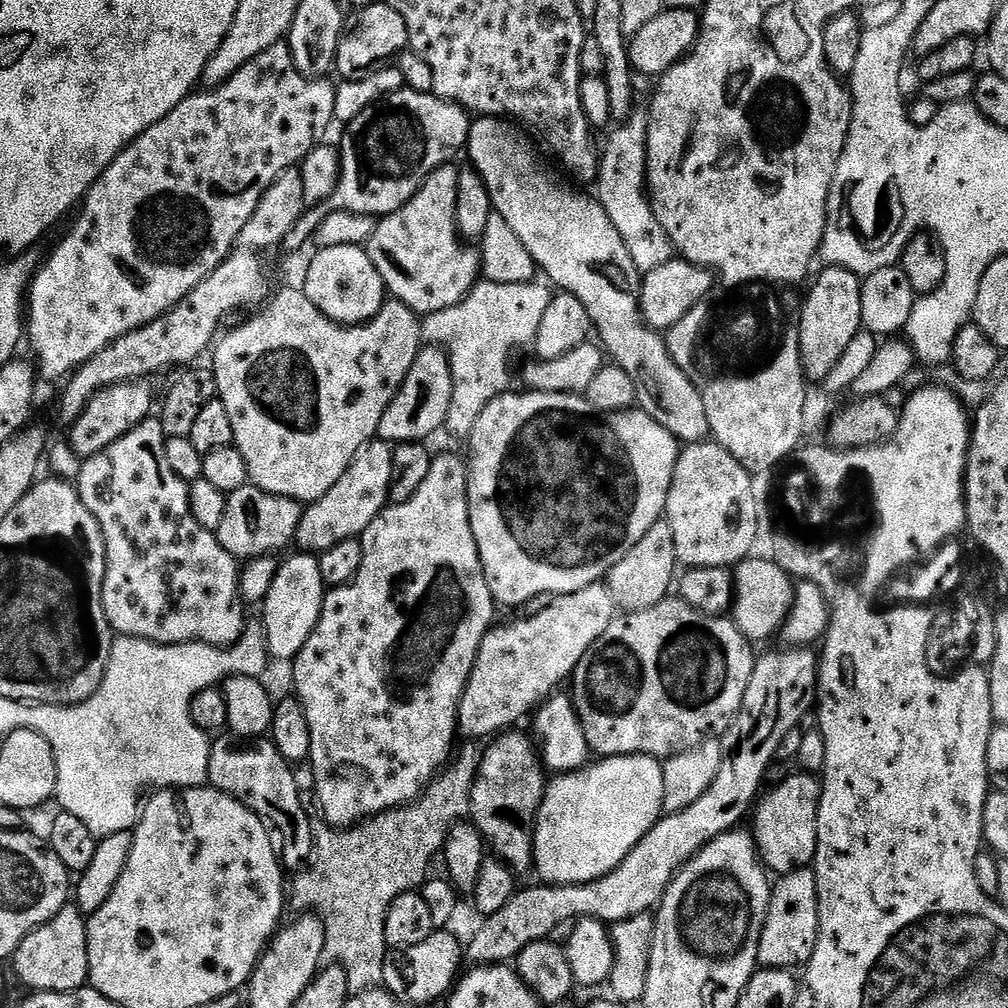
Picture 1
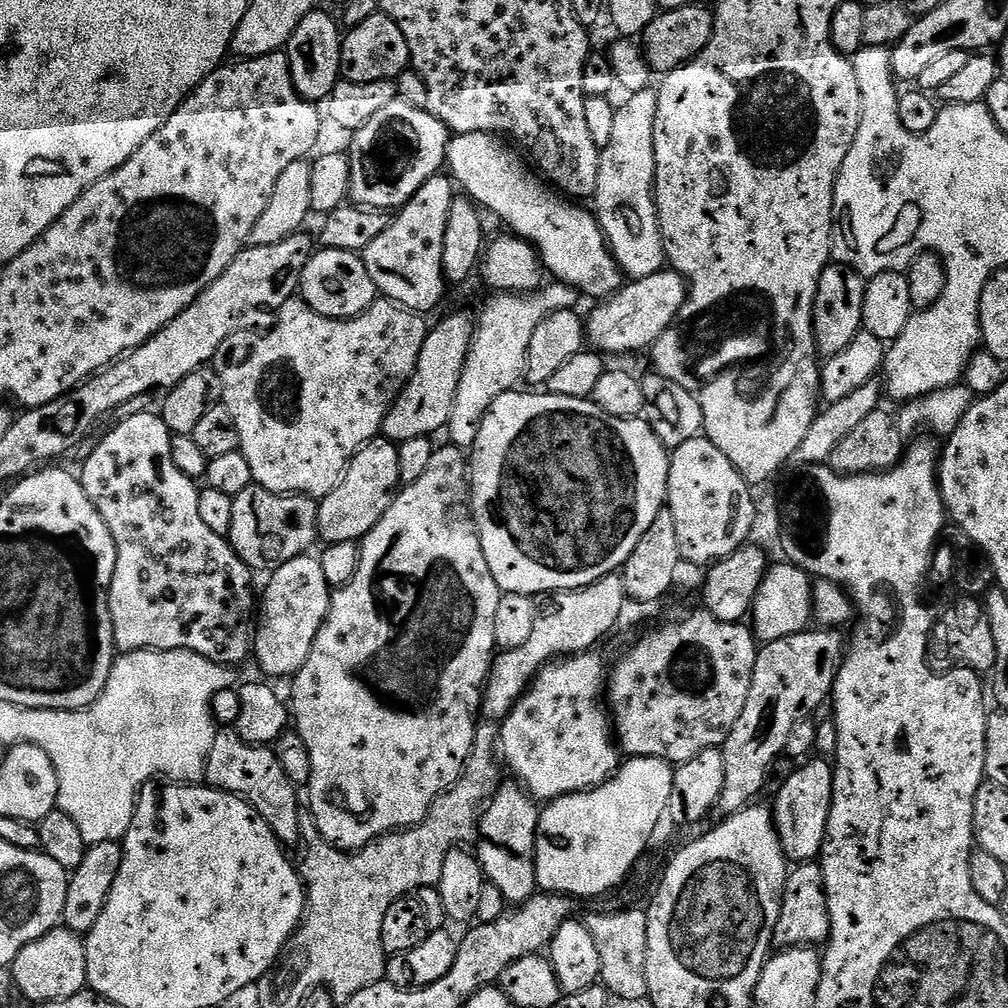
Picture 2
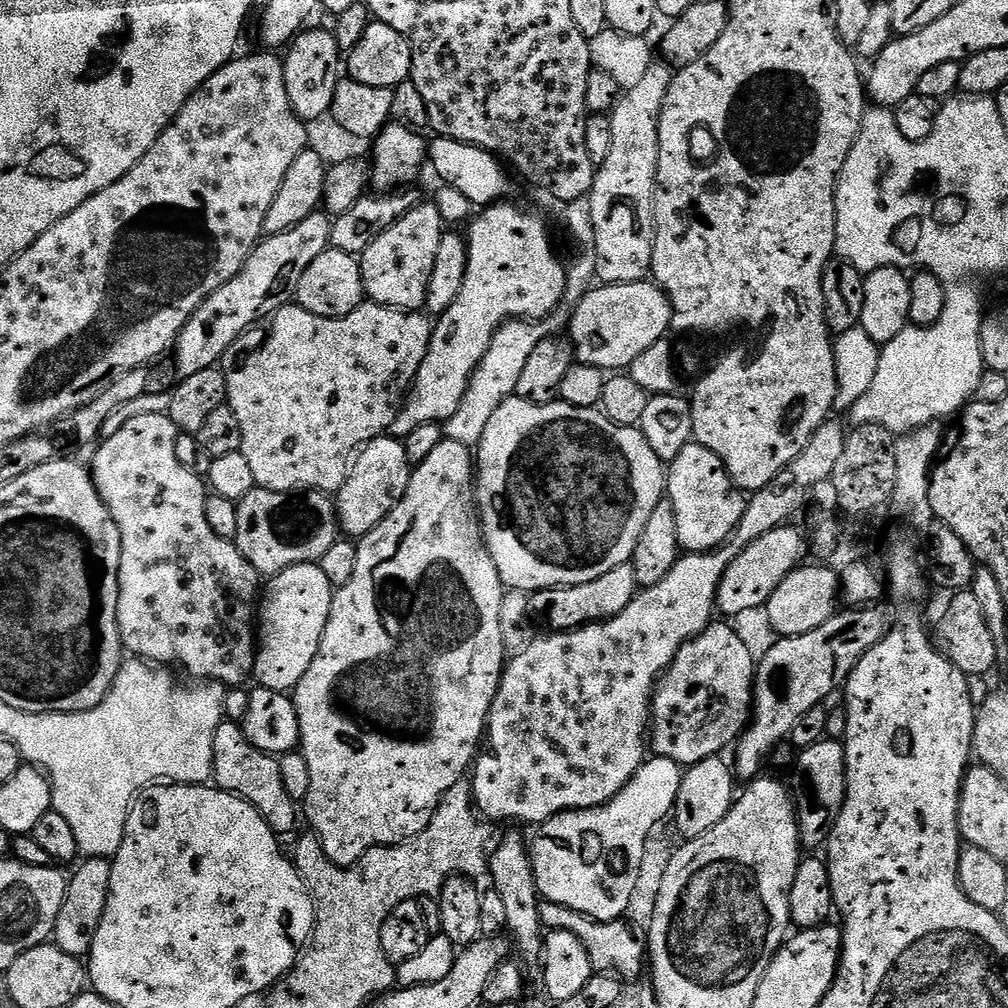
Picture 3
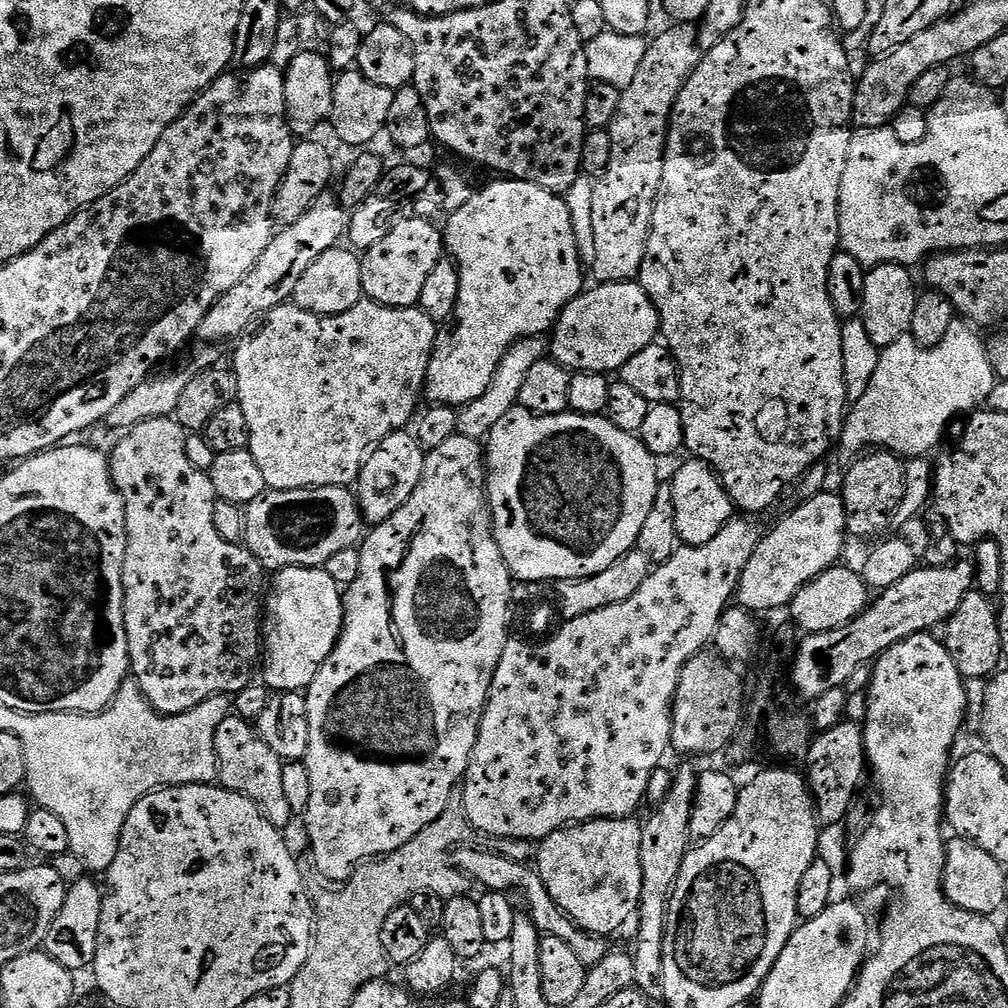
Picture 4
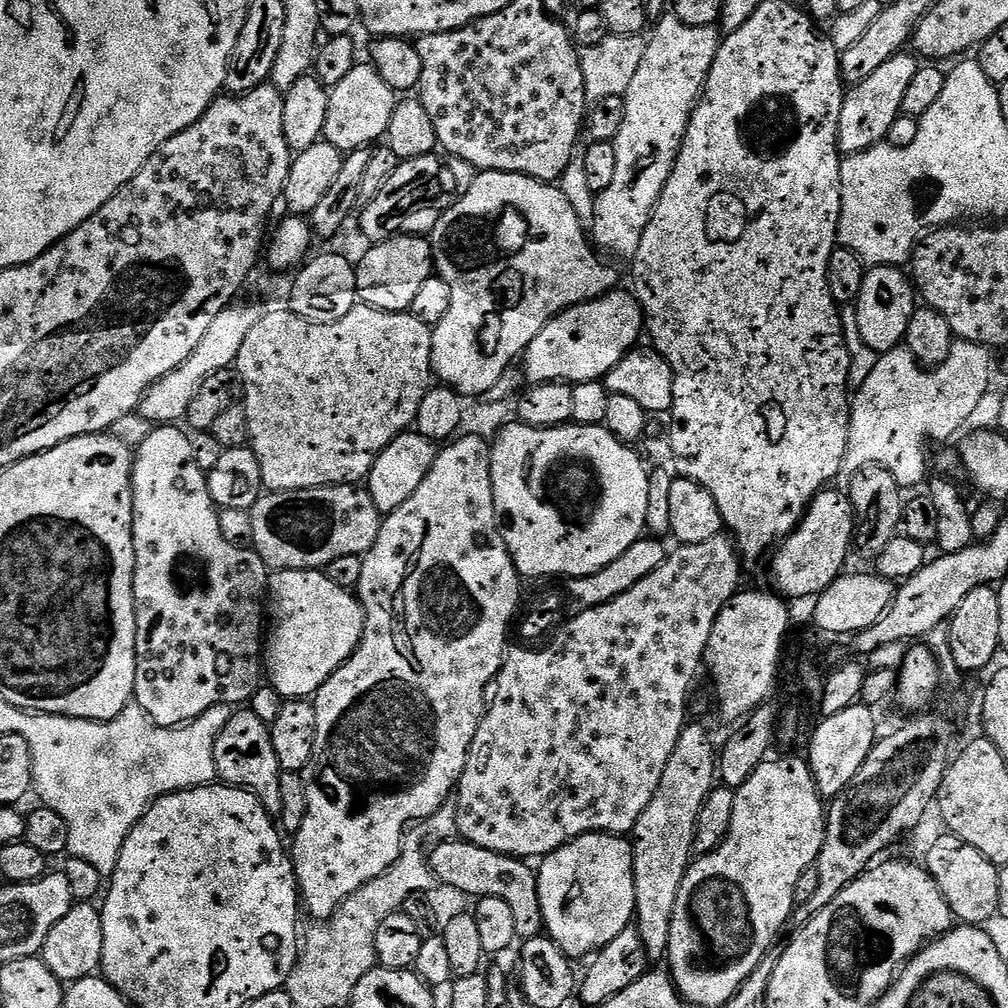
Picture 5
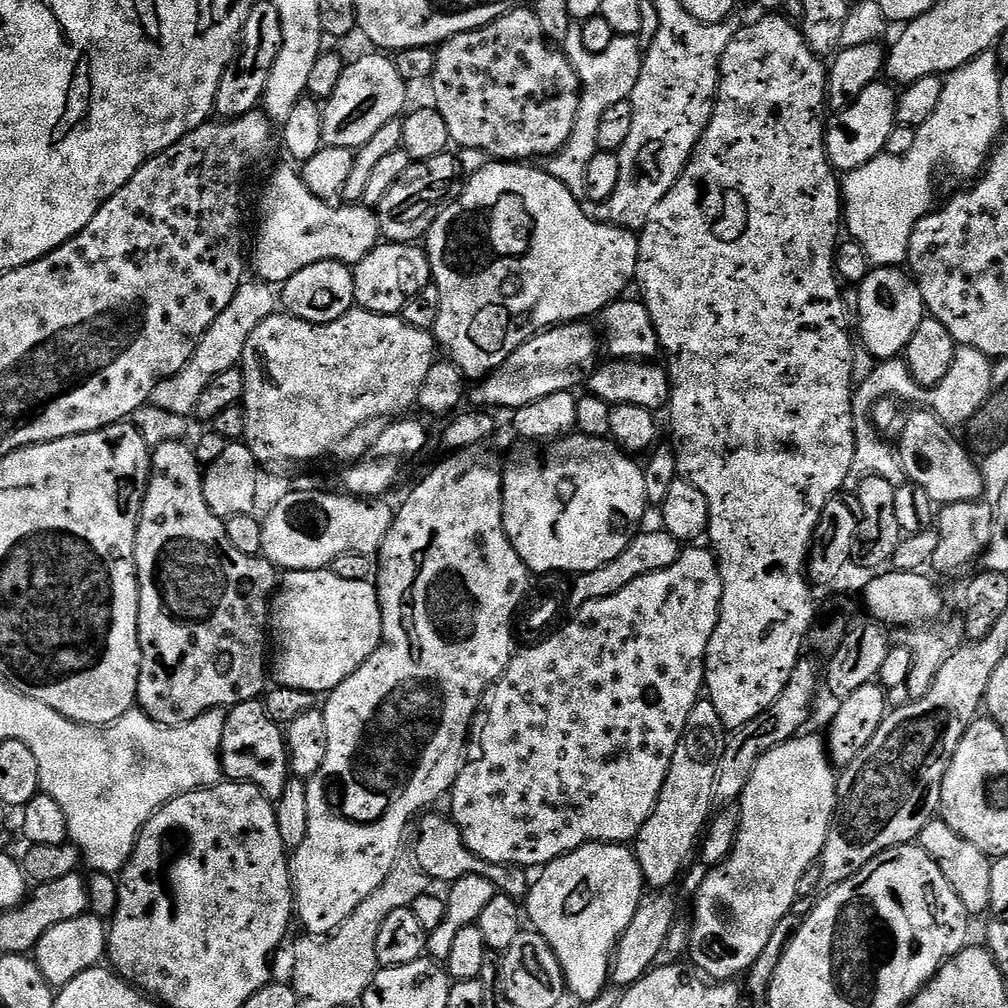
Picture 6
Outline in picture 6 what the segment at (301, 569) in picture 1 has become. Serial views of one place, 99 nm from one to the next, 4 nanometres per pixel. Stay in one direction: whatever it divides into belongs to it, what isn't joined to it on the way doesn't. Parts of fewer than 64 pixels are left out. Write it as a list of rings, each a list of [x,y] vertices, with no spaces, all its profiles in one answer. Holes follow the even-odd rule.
[[[323,568],[310,570],[309,572],[284,572],[279,577],[278,587],[270,601],[270,640],[274,645],[274,656],[276,652],[276,672],[280,675],[280,680],[278,680],[279,687],[306,690],[307,692],[317,694],[330,693],[339,684],[346,682],[346,678],[350,678],[350,674],[354,674],[360,669],[362,662],[366,662],[366,658],[370,658],[370,654],[374,654],[374,650],[378,650],[378,646],[383,638],[380,596],[376,593],[376,585],[372,580],[367,580],[366,582],[346,582],[346,578],[338,578],[338,574]]]

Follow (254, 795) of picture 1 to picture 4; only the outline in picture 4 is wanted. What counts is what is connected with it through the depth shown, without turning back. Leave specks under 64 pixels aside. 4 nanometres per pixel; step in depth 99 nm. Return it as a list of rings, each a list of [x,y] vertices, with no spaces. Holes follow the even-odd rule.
[[[230,714],[224,719],[222,726],[218,726],[218,734],[214,734],[214,750],[216,751],[216,774],[219,787],[228,788],[232,792],[250,798],[250,802],[254,802],[254,806],[258,806],[258,810],[262,810],[262,818],[266,818],[266,822],[270,822],[270,826],[281,830],[287,829],[287,824],[294,820],[294,814],[290,810],[290,802],[287,801],[282,787],[282,770],[285,761],[280,760],[278,754],[274,754],[274,750],[270,750],[270,746],[266,746],[266,742],[262,742],[255,727],[241,716]]]

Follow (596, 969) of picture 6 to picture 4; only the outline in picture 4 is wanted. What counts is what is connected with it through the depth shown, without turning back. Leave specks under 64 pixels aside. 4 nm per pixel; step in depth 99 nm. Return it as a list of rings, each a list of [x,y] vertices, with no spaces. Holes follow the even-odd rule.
[[[625,818],[622,820],[588,820],[585,824],[573,824],[566,828],[559,828],[554,834],[550,834],[545,840],[539,841],[536,852],[535,867],[538,869],[542,882],[546,882],[546,890],[550,898],[559,906],[570,919],[582,930],[594,933],[595,936],[611,937],[612,932],[616,932],[624,923],[631,921],[635,917],[640,906],[640,895],[642,894],[642,858],[640,857],[640,847],[642,846],[642,834],[640,829],[641,821],[636,818]]]

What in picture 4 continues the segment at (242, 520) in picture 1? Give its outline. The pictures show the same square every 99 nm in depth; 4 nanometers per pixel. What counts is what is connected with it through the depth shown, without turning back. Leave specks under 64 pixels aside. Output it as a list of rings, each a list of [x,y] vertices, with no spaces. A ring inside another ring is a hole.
[[[322,486],[302,490],[265,490],[254,502],[246,506],[246,534],[244,544],[252,557],[266,570],[282,568],[323,568],[325,562],[338,550],[355,548],[365,535],[364,515],[360,513],[360,503],[351,487]]]

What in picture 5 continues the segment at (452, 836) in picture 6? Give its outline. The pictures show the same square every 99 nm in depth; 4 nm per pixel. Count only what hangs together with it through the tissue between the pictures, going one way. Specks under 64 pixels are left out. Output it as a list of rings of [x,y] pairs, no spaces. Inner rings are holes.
[[[457,838],[439,841],[431,849],[430,863],[432,873],[441,885],[445,884],[456,892],[465,892],[471,898],[503,898],[514,914],[517,941],[529,940],[545,931],[542,906],[538,898],[537,869],[533,865],[531,868],[527,859],[498,854],[494,850],[486,850],[482,846],[474,846],[468,840]]]

